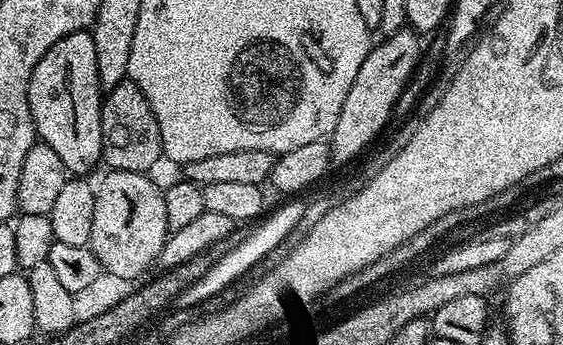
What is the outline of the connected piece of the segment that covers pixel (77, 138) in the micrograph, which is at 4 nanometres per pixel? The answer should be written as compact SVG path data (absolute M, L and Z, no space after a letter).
M78 30L69 36L65 36L61 40L57 40L57 44L53 44L53 48L49 48L45 52L45 56L41 56L41 60L37 60L37 64L31 73L29 80L29 112L33 116L33 124L38 141L43 142L49 148L53 148L53 153L61 160L61 164L65 164L68 175L71 176L87 176L95 165L100 165L103 156L103 137L101 136L101 87L99 85L99 77L97 76L97 52L93 49L93 36L87 30Z

